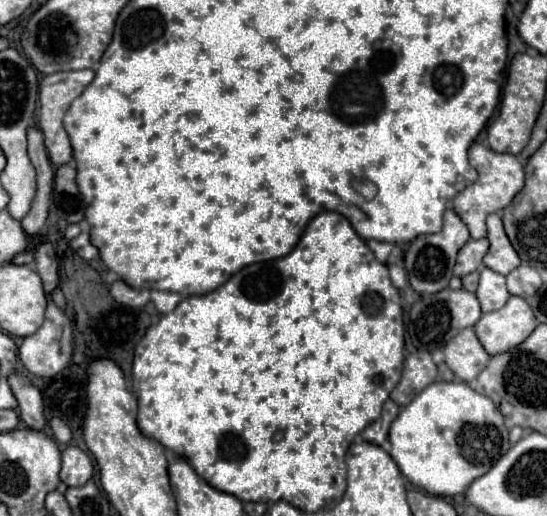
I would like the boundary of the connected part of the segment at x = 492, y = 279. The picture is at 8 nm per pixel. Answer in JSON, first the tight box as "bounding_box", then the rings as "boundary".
{"bounding_box":[475,268,511,312],"boundary":[[[491,268],[481,270],[481,280],[479,280],[479,288],[475,294],[481,302],[483,312],[499,310],[511,296],[507,292],[507,286],[505,286],[505,276],[491,270]]]}

